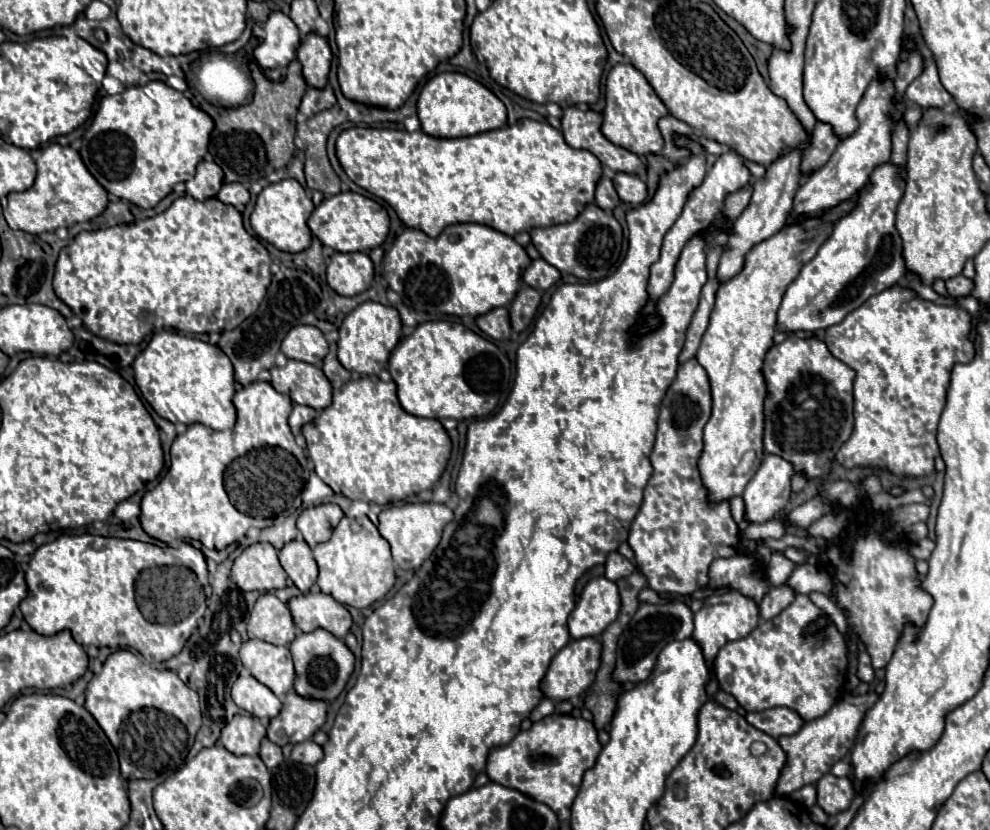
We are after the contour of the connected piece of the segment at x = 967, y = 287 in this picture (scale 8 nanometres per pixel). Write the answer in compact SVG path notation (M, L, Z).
M964 275L950 277L946 281L946 289L948 289L950 295L968 295L972 291L972 279L968 279Z

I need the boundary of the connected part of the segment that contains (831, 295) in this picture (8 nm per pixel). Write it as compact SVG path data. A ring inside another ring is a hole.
M892 163L878 165L874 173L870 175L868 183L860 191L860 201L858 207L842 217L836 227L832 237L826 239L826 243L818 249L816 257L806 263L798 277L788 285L784 299L780 303L778 315L776 315L776 329L784 333L796 333L796 331L816 331L816 329L828 329L836 323L840 323L848 313L858 309L868 297L892 287L894 283L900 283L904 279L904 257L902 257L902 245L900 245L900 235L896 233L896 207L902 197L902 177L900 169Z

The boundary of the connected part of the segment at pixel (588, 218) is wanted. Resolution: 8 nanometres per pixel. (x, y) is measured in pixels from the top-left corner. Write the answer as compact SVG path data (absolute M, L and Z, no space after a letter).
M594 203L586 205L586 209L572 223L538 227L530 231L530 237L542 259L546 259L558 271L566 271L570 275L576 275L578 279L600 281L612 275L620 265L622 227L610 211L604 211Z

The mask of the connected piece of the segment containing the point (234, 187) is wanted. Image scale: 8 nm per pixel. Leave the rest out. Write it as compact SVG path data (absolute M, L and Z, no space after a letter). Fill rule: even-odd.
M224 183L218 193L218 199L234 207L244 207L250 201L250 195L242 183Z

